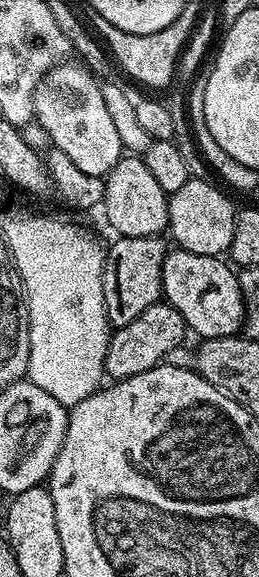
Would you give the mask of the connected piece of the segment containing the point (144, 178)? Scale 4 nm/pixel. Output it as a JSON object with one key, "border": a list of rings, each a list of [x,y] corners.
{"border":[[[135,154],[124,155],[122,160],[113,166],[103,181],[103,203],[101,212],[107,215],[107,224],[115,231],[116,237],[145,238],[158,236],[168,231],[167,209],[168,193],[157,186],[153,174],[149,174],[149,166]]]}

